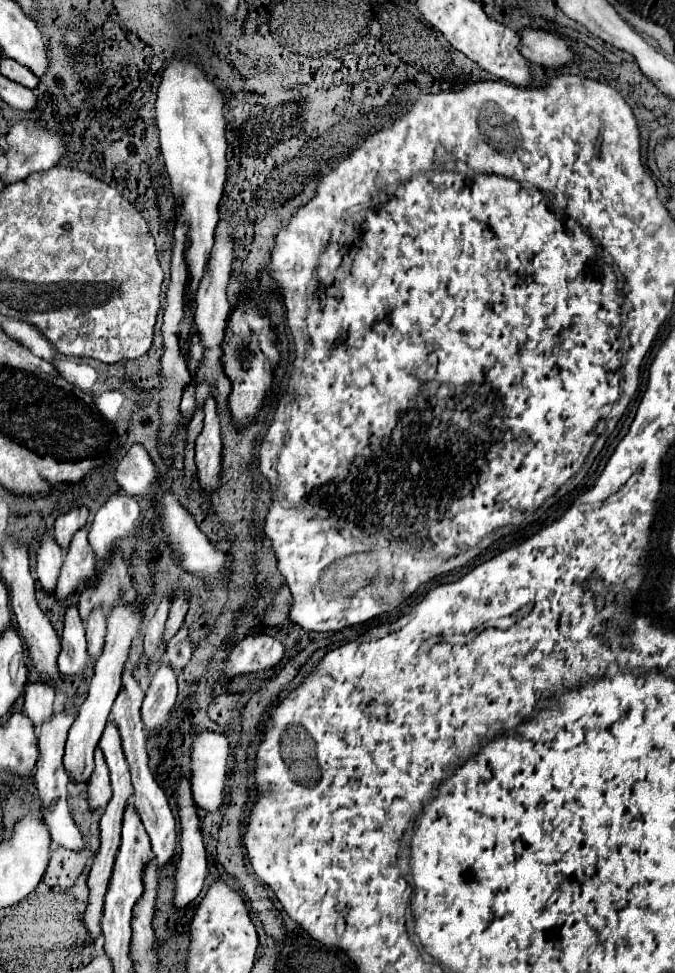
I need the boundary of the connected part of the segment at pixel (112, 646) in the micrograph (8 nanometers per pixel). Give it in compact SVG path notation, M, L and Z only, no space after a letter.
M119 601L109 617L107 617L107 639L105 639L105 649L103 649L103 655L95 661L95 675L93 679L89 681L89 693L87 693L87 699L85 703L81 705L79 709L79 715L77 719L73 721L71 729L69 729L69 737L67 737L67 745L65 745L65 757L63 757L63 763L65 763L65 771L69 775L69 779L73 783L87 783L93 769L95 769L95 763L93 763L93 751L103 735L103 729L107 725L107 717L111 713L111 707L113 707L113 701L121 689L121 671L123 671L123 665L127 663L127 655L129 655L129 649L131 649L131 643L133 639L141 633L139 627L141 627L141 611L131 607L131 605L125 605L123 601Z

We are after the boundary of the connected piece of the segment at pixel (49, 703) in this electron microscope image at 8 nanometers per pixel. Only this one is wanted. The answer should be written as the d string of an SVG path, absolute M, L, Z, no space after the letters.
M27 683L25 687L25 715L35 727L53 717L53 689L43 683Z

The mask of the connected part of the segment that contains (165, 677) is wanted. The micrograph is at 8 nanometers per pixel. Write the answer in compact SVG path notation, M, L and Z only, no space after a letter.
M161 663L157 673L153 675L153 681L141 707L143 723L151 733L155 733L155 729L167 727L171 709L175 705L175 697L177 697L177 677L169 665Z

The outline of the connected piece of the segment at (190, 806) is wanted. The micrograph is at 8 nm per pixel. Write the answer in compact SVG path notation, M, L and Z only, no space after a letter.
M185 779L179 781L177 785L177 805L179 805L179 815L181 815L181 857L177 863L177 887L175 887L175 907L185 907L191 903L203 889L205 877L207 877L207 855L205 855L205 845L201 839L199 831L199 819L195 813L195 803L191 797L191 787Z

